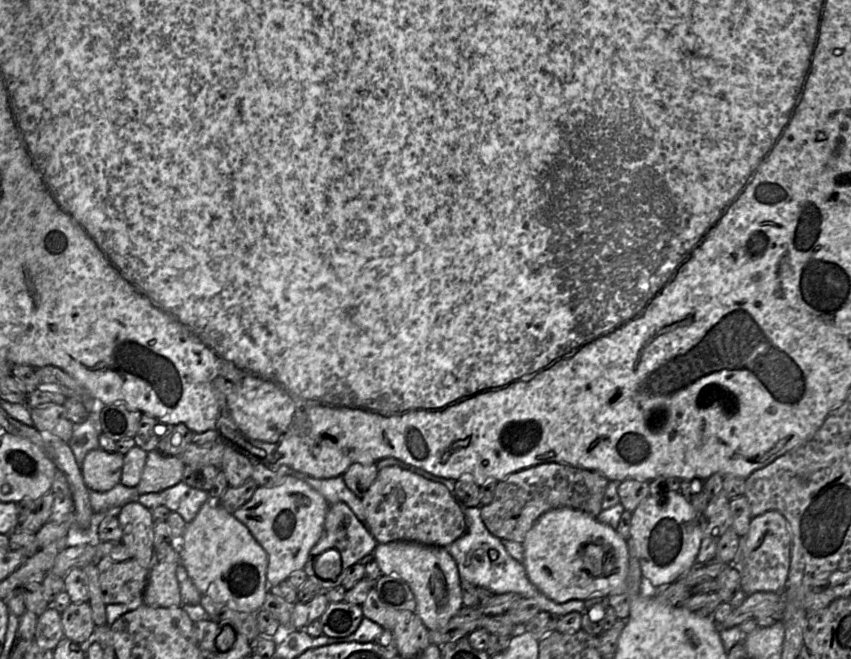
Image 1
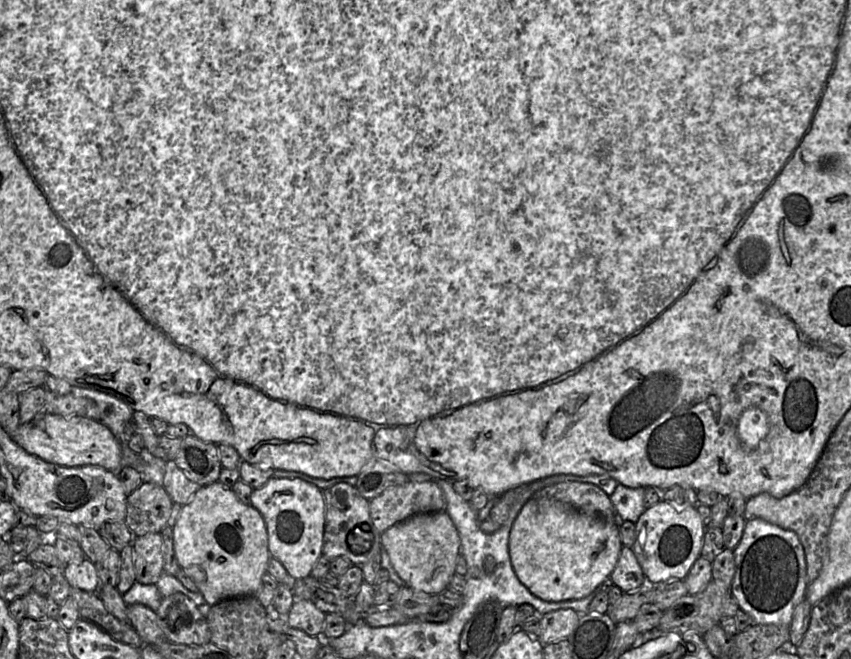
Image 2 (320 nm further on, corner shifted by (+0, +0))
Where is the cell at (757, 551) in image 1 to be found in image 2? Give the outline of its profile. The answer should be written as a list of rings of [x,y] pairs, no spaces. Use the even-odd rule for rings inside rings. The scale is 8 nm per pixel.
[[[761,518],[747,520],[743,536],[734,549],[734,560],[735,575],[730,594],[736,599],[739,607],[752,617],[755,624],[790,626],[794,611],[805,599],[809,585],[805,551],[798,535]]]

